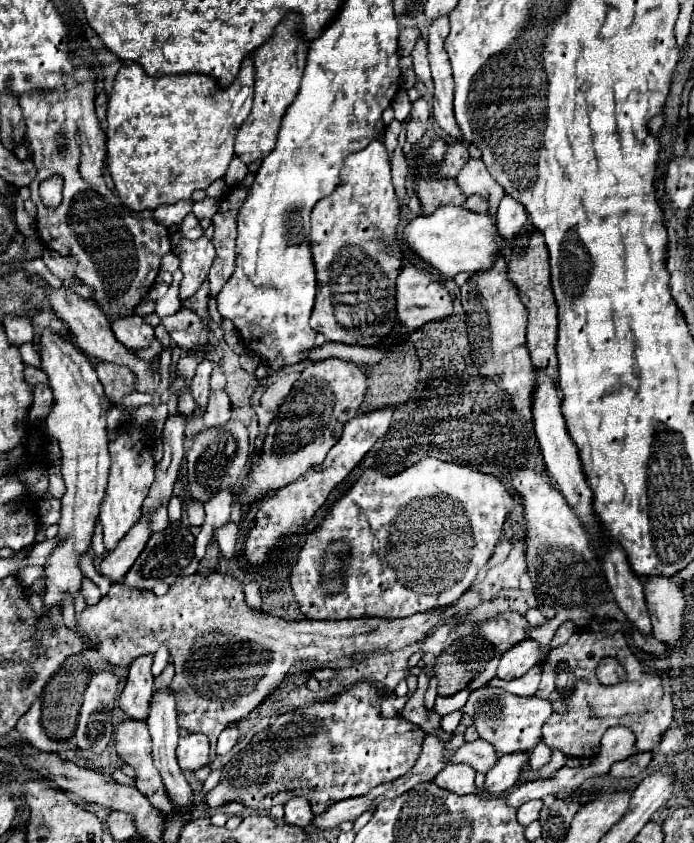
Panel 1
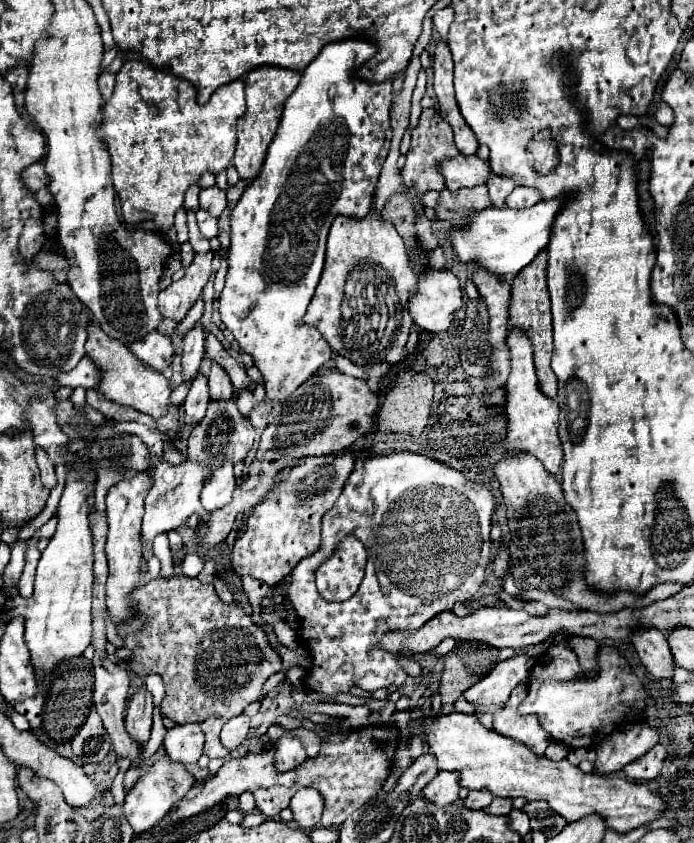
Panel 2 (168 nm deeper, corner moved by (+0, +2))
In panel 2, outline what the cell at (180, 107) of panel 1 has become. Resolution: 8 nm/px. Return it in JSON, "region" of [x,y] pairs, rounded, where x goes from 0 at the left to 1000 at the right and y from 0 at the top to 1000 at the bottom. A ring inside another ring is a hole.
{"region":[[[207,70],[182,72],[167,87],[167,103],[161,115],[147,127],[144,167],[153,172],[161,186],[164,224],[176,241],[176,255],[182,265],[196,267],[222,262],[231,274],[242,274],[251,267],[251,255],[265,241],[265,229],[274,219],[285,217],[294,203],[314,208],[323,203],[340,179],[340,144],[352,134],[352,98],[334,96],[311,106],[297,125],[282,122],[282,106],[245,87],[236,87]]]}

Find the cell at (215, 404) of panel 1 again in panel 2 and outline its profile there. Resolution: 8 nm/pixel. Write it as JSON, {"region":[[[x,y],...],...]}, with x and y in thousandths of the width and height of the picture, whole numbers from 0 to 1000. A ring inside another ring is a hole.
{"region":[[[305,431],[305,435],[303,435],[300,459],[303,459],[303,471],[305,471],[305,473],[314,473],[314,476],[329,476],[329,473],[334,473],[337,459],[334,459],[334,454],[331,454],[329,442],[326,442],[314,431]]]}

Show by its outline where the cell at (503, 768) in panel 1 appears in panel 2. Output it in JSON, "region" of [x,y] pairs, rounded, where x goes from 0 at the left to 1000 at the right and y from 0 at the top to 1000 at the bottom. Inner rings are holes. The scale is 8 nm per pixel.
{"region":[[[677,938],[674,945],[669,948],[669,957],[671,960],[697,960],[700,955],[706,955],[709,948],[712,943],[706,943],[706,938]]]}

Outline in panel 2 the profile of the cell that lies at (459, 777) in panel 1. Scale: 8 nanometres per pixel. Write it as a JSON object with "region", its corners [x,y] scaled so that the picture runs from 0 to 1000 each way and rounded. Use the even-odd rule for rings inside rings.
{"region":[[[634,915],[617,931],[614,936],[608,936],[611,948],[617,948],[625,955],[648,955],[660,948],[660,917],[648,917],[648,915]]]}

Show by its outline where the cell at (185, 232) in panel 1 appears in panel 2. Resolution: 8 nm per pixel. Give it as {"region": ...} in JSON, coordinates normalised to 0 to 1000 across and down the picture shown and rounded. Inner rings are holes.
{"region":[[[288,248],[282,253],[282,260],[285,260],[285,269],[291,274],[294,281],[305,284],[314,279],[314,257],[303,257],[303,253],[297,253],[294,248]]]}

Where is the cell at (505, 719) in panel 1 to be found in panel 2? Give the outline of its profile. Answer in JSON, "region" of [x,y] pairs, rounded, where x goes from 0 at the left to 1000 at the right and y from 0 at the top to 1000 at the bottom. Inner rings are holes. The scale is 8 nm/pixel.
{"region":[[[749,810],[738,820],[732,836],[712,846],[712,867],[726,874],[755,881],[761,888],[767,888],[767,893],[781,898],[795,874],[775,860],[772,848],[746,846],[746,836],[755,832],[755,827],[758,827],[758,813]]]}

